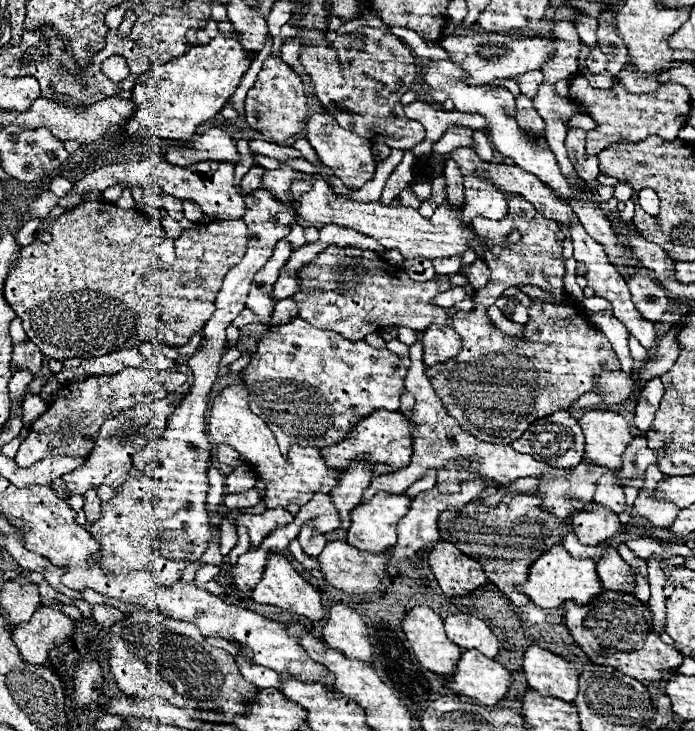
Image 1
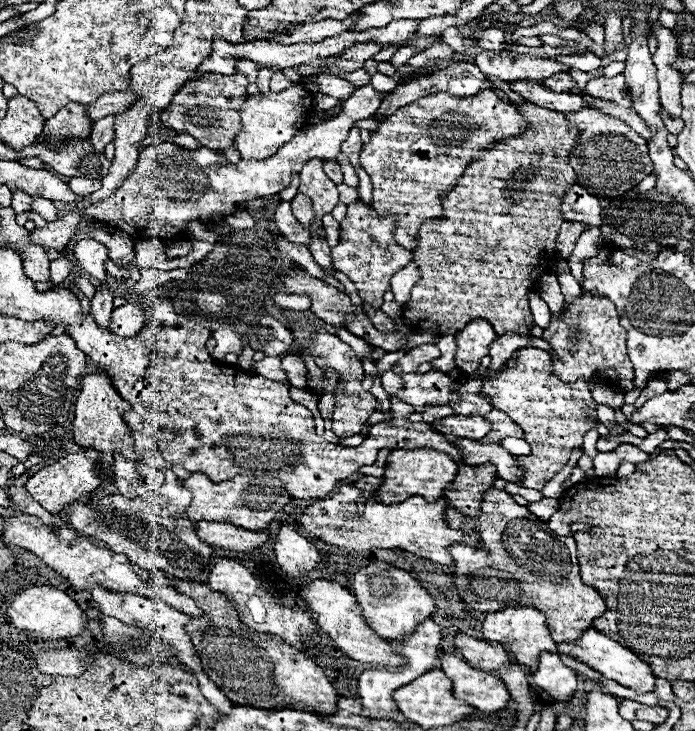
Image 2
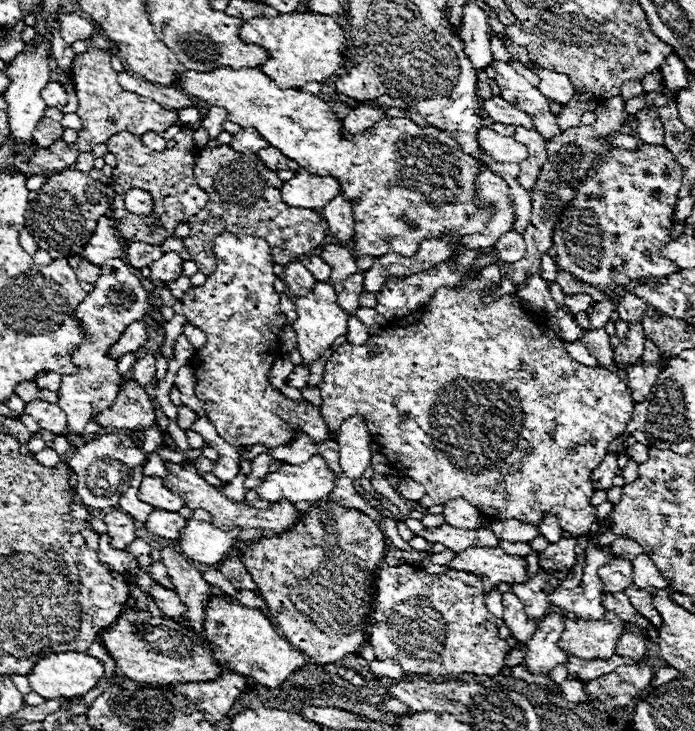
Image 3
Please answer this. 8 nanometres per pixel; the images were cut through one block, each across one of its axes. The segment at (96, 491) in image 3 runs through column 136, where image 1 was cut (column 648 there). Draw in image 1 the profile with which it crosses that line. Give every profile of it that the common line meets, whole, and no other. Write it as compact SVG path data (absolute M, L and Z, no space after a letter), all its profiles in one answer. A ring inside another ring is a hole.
M638 436L626 448L622 462L624 462L624 468L620 468L616 472L616 476L620 480L632 478L632 476L644 476L646 474L646 468L650 464L656 464L658 462L658 454L646 446L646 438L644 436Z

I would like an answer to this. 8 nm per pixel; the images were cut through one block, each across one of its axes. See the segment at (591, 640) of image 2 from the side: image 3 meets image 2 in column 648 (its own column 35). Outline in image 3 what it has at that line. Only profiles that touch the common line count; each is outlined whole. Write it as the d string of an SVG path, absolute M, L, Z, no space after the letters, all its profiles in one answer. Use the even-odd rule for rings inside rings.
M58 652L44 660L40 660L34 670L28 674L30 688L44 698L80 698L98 686L100 678L104 678L104 664L88 654L80 652Z

